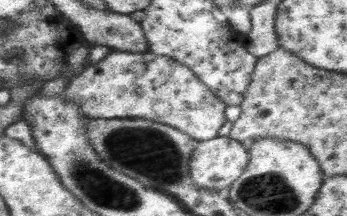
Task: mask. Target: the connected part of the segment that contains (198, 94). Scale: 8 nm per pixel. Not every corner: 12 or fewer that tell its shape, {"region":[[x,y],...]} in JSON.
{"region":[[112,51],[63,97],[208,141],[222,102],[166,55]]}

